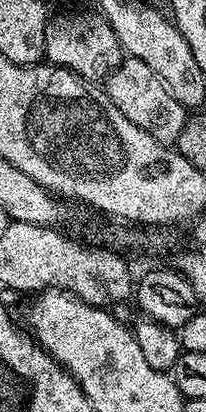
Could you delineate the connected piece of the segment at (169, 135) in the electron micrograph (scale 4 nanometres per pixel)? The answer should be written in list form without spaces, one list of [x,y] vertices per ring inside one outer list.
[[[133,56],[122,59],[103,81],[102,87],[108,93],[110,102],[114,102],[114,106],[118,106],[118,110],[122,110],[122,114],[134,122],[134,126],[146,130],[150,138],[158,142],[175,145],[178,134],[182,134],[182,126],[188,121],[189,109],[184,108],[182,102],[178,102],[178,98],[166,90],[166,86],[162,86],[158,74],[154,74],[146,62]]]

